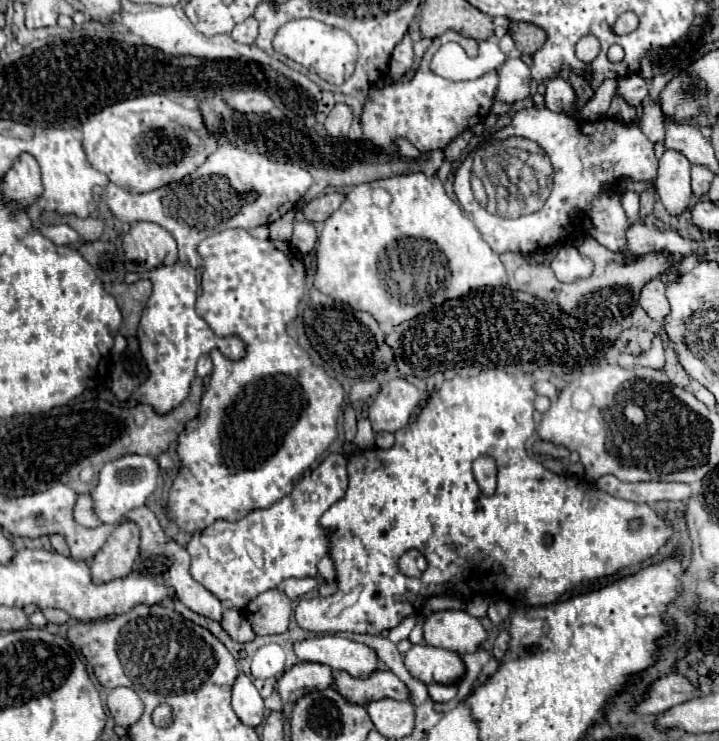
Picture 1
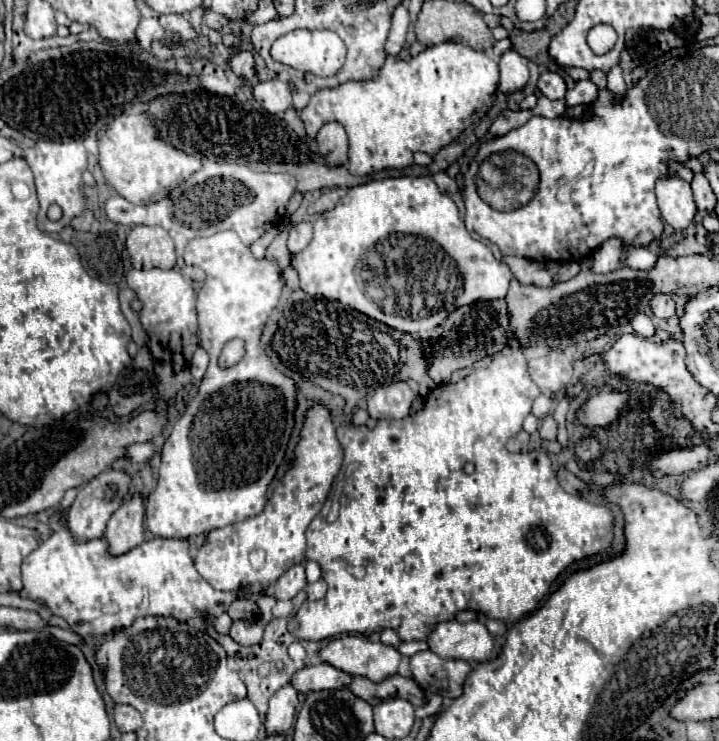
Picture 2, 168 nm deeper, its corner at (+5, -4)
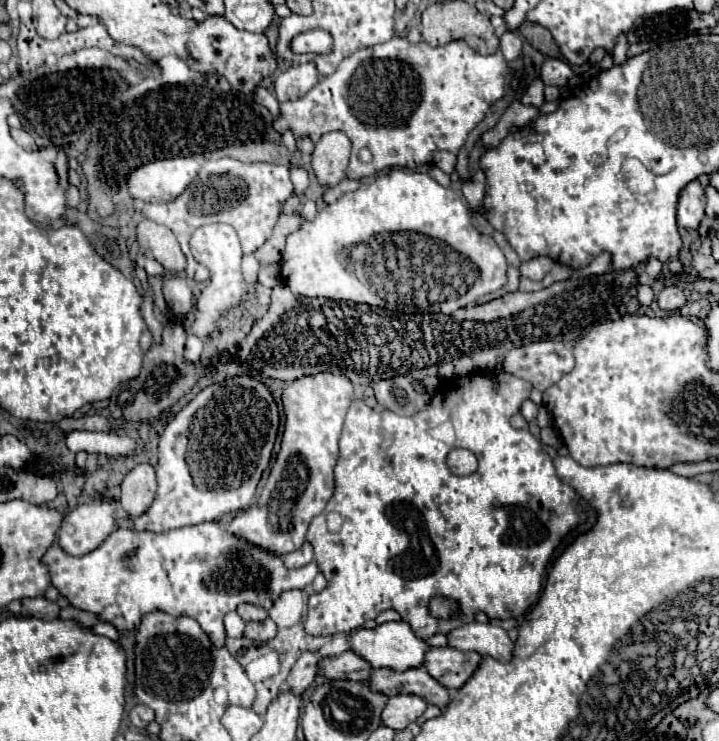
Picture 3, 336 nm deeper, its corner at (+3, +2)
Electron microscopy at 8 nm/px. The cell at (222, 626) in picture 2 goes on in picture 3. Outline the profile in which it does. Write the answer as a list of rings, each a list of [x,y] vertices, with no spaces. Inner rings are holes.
[[[233,612],[233,614],[225,616],[225,628],[227,628],[227,636],[241,638],[243,630],[245,630],[245,622],[241,620],[241,616],[237,612]]]

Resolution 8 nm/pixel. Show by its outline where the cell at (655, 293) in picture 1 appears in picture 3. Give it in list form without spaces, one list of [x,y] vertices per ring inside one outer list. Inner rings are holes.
[[[667,286],[657,296],[657,304],[659,304],[661,310],[675,312],[675,310],[681,310],[687,304],[687,300],[685,300],[685,294],[679,286]]]

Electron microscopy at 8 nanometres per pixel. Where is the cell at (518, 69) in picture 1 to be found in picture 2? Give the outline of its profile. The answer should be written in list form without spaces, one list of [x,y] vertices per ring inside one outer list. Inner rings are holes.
[[[507,50],[499,60],[499,92],[501,94],[515,94],[521,92],[529,80],[529,70],[525,60],[515,52]]]

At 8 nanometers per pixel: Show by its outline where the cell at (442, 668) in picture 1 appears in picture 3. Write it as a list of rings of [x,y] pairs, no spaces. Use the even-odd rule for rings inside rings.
[[[451,646],[429,648],[425,654],[425,670],[445,688],[461,688],[479,668],[481,654],[463,652]]]

